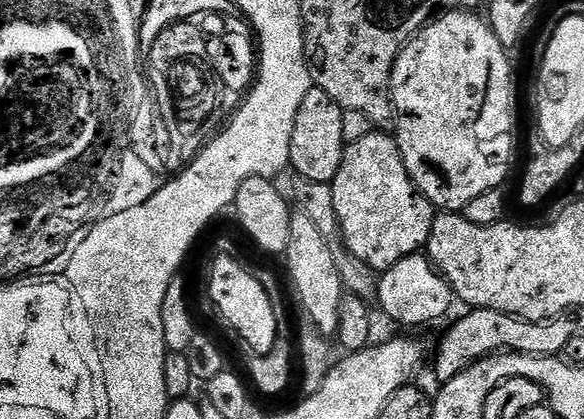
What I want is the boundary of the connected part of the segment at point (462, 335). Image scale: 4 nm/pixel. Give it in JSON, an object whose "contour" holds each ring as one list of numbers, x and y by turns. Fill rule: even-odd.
{"contour":[[476,307,466,312,447,332,435,351,435,375,440,384,448,383,457,373,472,367,481,359,496,353,514,353,517,355,553,355,558,356,567,346,568,336,559,335,551,321,531,323,528,319,519,319,516,315,497,313,493,309]]}

